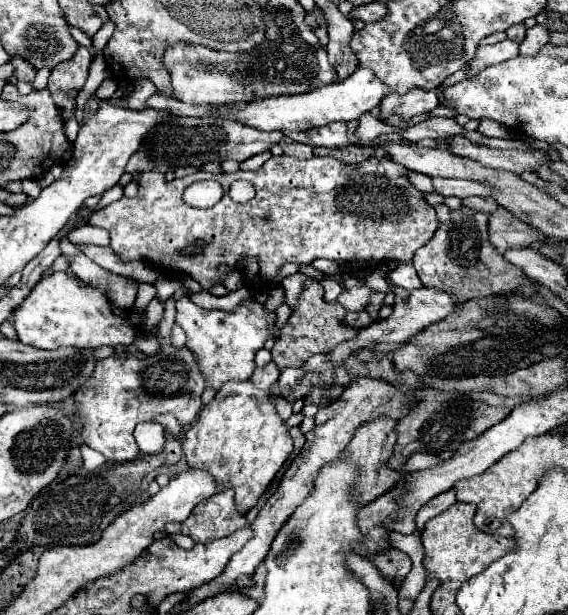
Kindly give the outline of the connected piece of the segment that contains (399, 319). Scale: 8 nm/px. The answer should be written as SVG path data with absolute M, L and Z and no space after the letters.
M387 274L385 279L395 291L393 313L391 313L387 319L383 319L383 321L373 321L369 327L363 327L353 339L335 345L335 347L329 351L329 355L327 355L327 361L329 361L333 367L341 365L343 361L347 361L351 355L359 353L361 349L373 349L373 347L379 345L379 343L405 343L405 341L409 341L413 335L421 333L427 325L441 321L441 319L443 319L445 315L449 315L449 313L453 311L453 307L455 307L455 301L451 301L451 297L449 297L447 293L439 293L439 289L425 289L425 287L421 287L421 289L409 291L409 289L403 289L403 287L394 284Z

